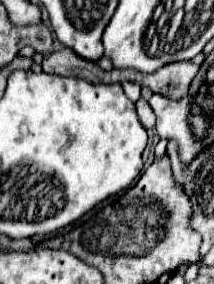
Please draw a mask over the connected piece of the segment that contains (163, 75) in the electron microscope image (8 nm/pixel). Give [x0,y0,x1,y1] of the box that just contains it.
[122,62,198,100]

